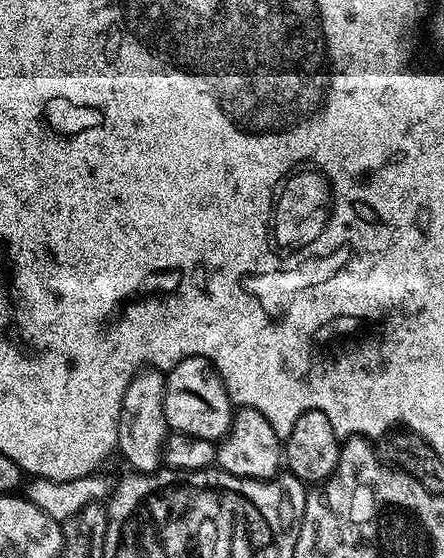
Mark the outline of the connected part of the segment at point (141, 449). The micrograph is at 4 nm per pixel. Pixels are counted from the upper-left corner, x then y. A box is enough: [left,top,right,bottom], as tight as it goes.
[116,366,170,472]

